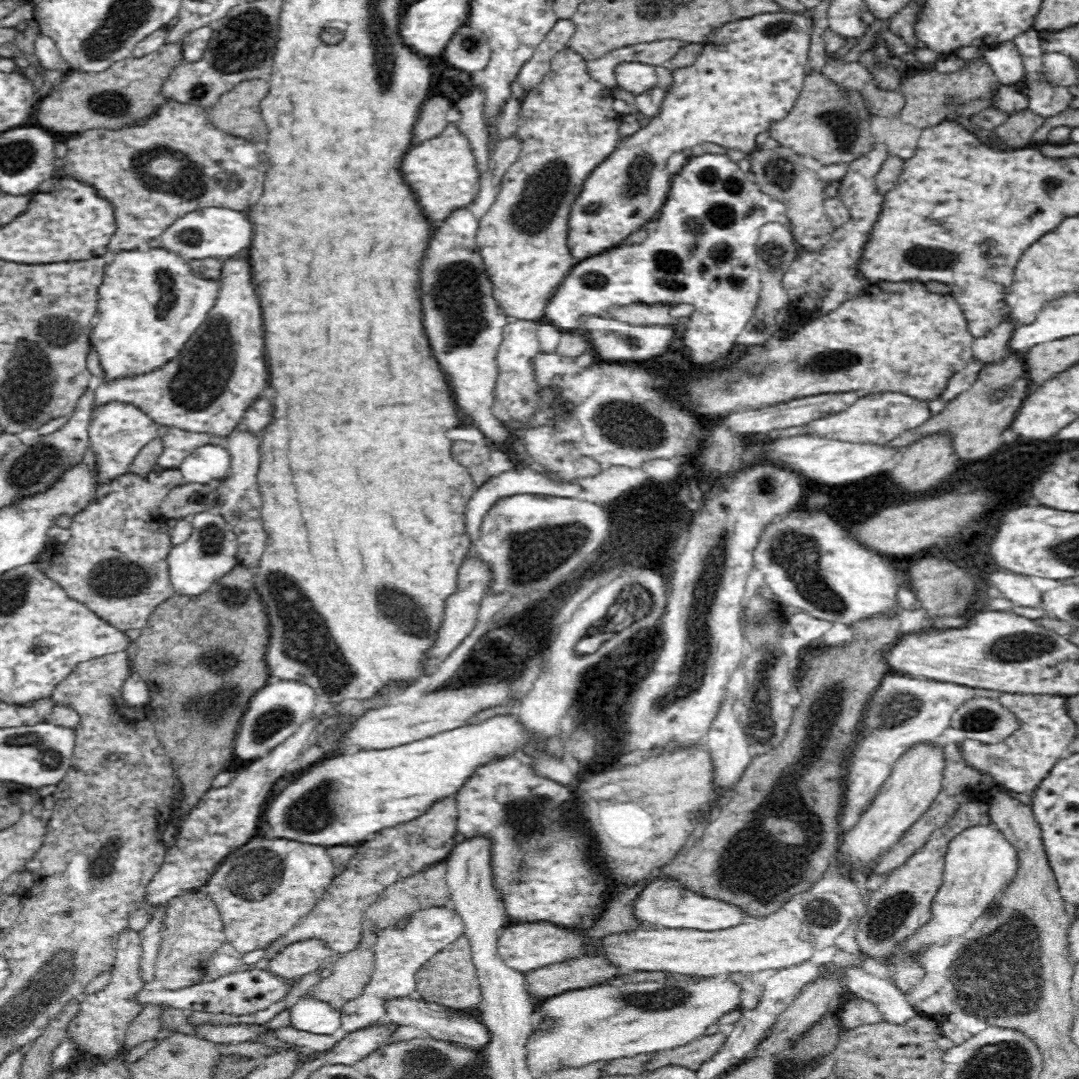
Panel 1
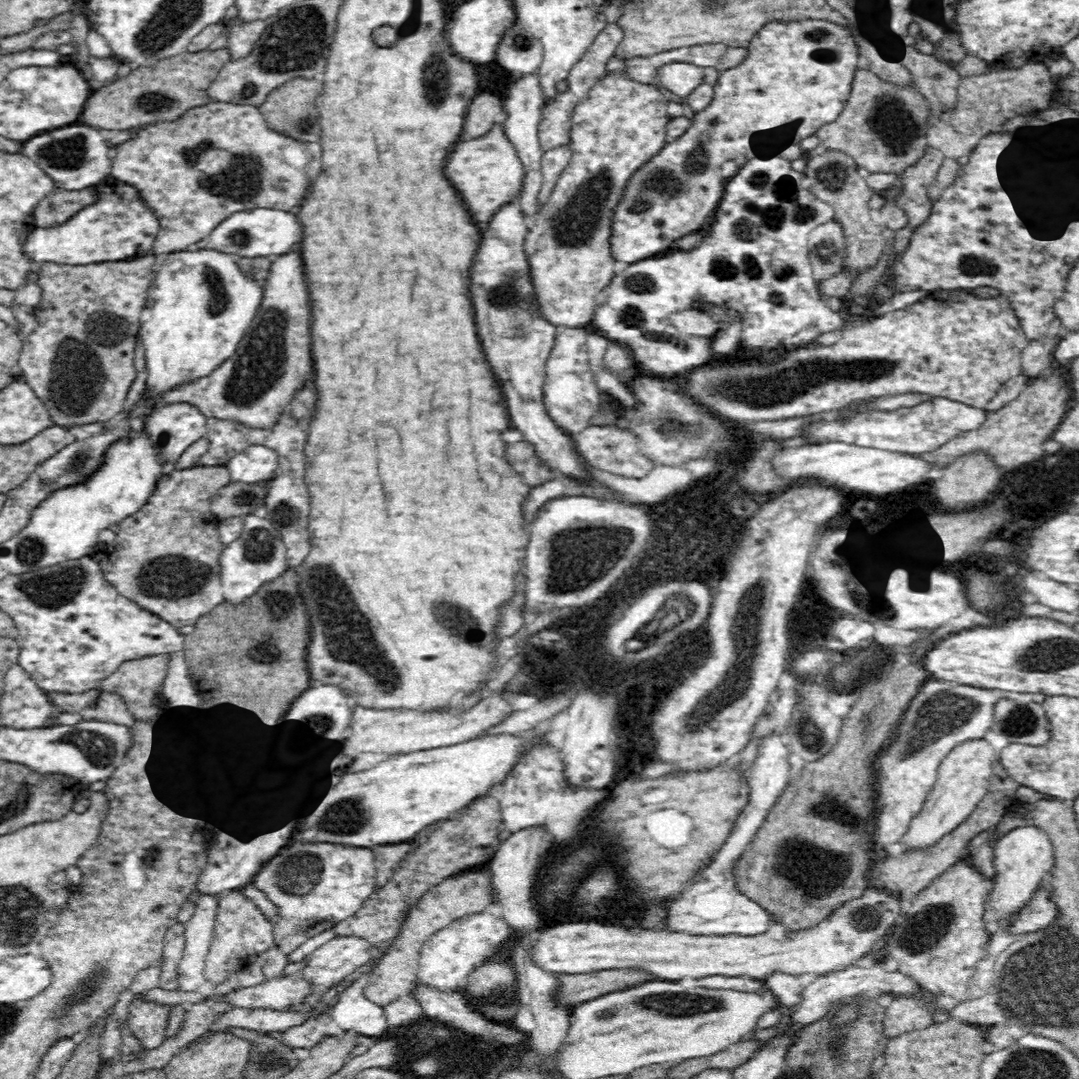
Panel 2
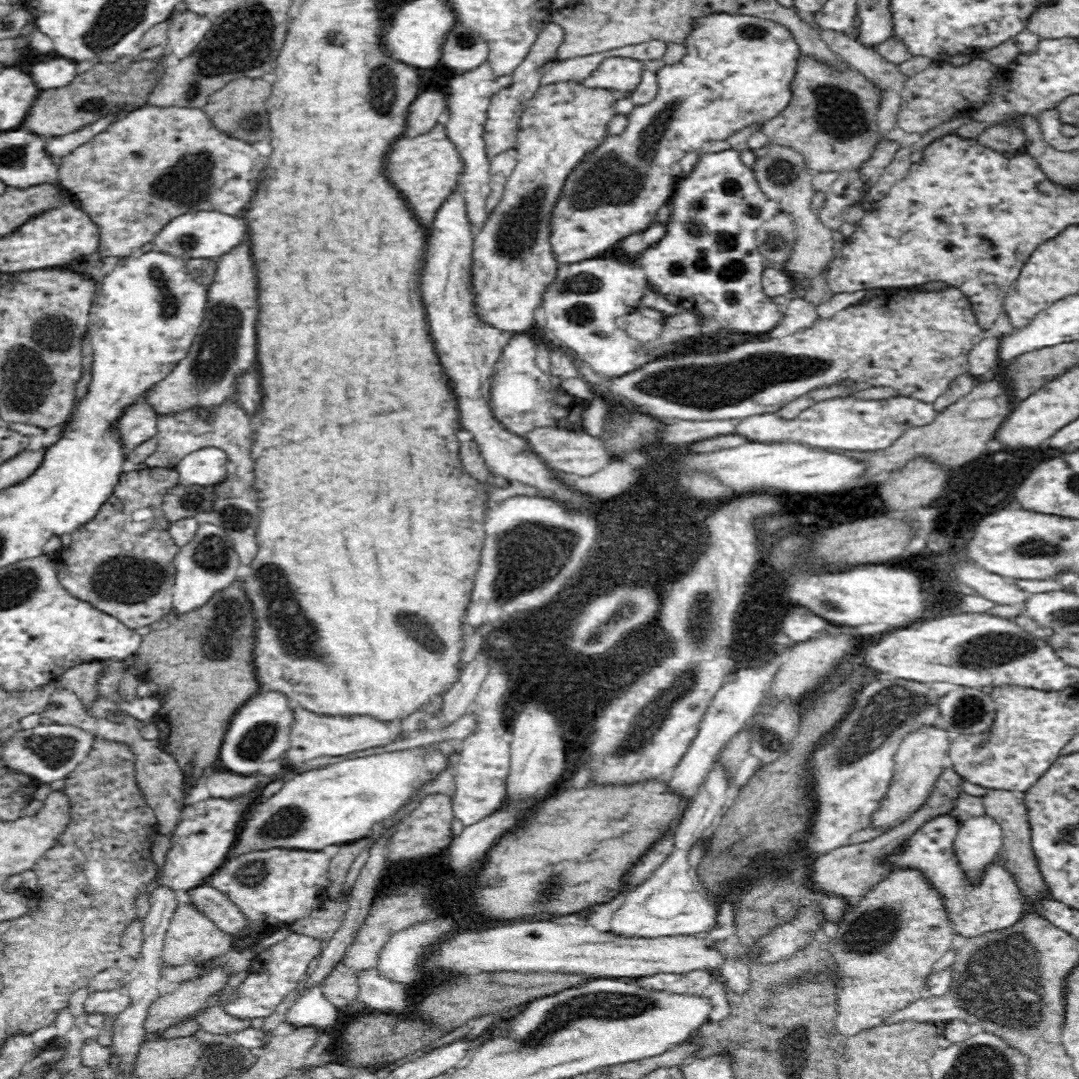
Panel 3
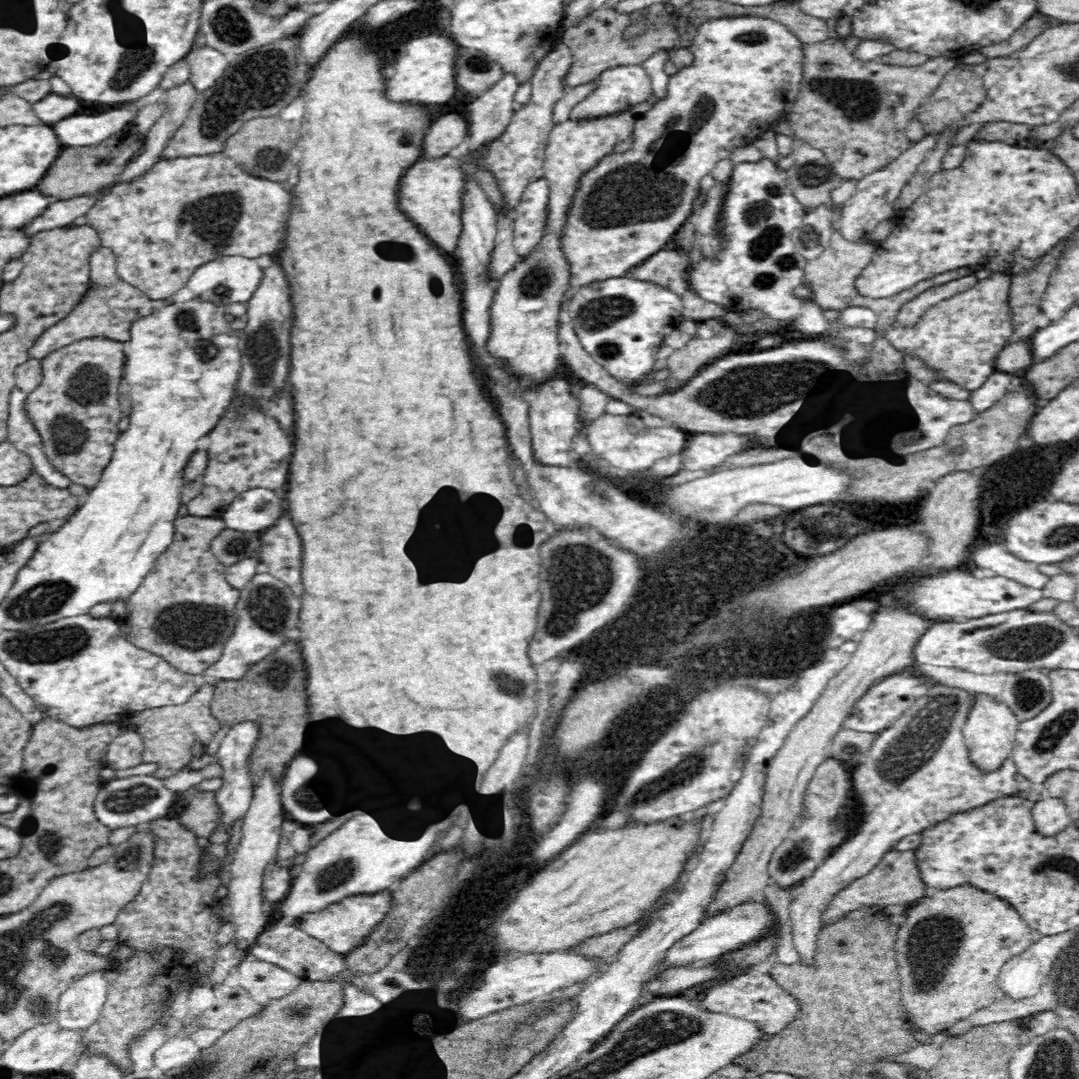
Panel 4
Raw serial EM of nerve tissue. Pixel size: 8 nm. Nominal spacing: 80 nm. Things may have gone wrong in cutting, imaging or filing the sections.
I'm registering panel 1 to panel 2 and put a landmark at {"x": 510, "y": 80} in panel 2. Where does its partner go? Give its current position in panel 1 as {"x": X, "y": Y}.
{"x": 457, "y": 79}

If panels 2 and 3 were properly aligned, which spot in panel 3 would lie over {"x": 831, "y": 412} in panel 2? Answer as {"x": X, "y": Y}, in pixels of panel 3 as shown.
{"x": 781, "y": 408}

